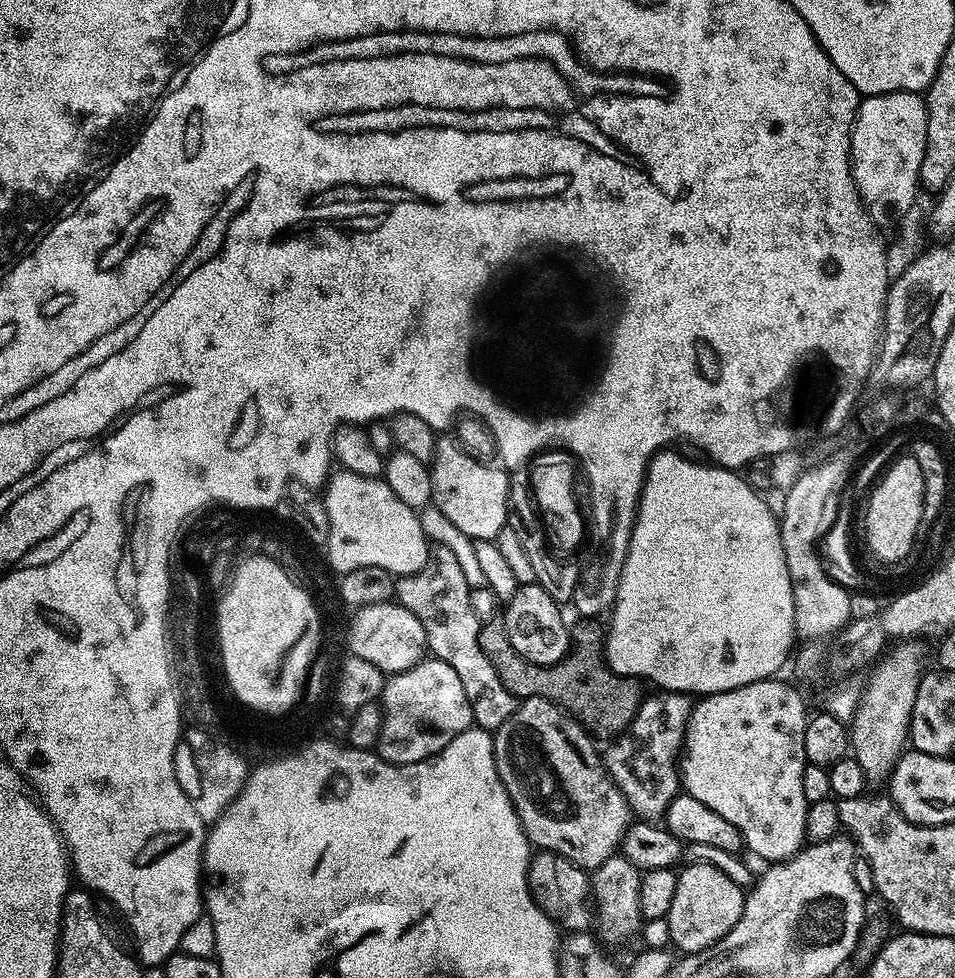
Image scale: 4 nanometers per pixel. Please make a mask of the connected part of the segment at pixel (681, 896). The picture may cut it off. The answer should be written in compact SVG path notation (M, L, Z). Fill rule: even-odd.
M690 864L681 867L678 872L678 890L674 893L674 902L666 917L668 924L668 936L672 939L673 949L681 948L681 953L701 952L714 947L729 930L738 922L738 918L744 913L745 889L740 888L722 870L718 870L709 864Z

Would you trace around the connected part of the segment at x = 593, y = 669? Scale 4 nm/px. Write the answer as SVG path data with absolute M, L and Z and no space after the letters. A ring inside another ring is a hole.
M580 618L577 621L570 628L568 653L556 664L535 664L522 658L522 654L510 646L510 638L500 622L481 623L478 642L482 646L482 654L490 658L494 674L502 678L502 686L506 686L510 694L517 698L546 698L578 721L593 737L615 738L631 726L636 711L640 709L641 681L634 676L619 676L608 665L604 659L606 628L603 623L599 624L599 619Z

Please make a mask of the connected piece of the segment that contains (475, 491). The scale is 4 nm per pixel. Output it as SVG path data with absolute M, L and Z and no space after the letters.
M448 434L441 435L436 442L436 452L432 456L430 465L432 474L432 499L431 503L464 536L469 536L472 541L495 540L496 535L504 529L508 522L510 507L510 487L508 488L509 473L495 464L477 459L467 452L459 443Z

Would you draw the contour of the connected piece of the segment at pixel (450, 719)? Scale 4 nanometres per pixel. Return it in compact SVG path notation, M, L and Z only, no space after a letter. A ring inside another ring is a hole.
M425 658L405 672L391 673L384 681L378 703L381 730L375 751L392 764L413 764L437 756L462 730L473 727L462 681L446 662L435 658Z

